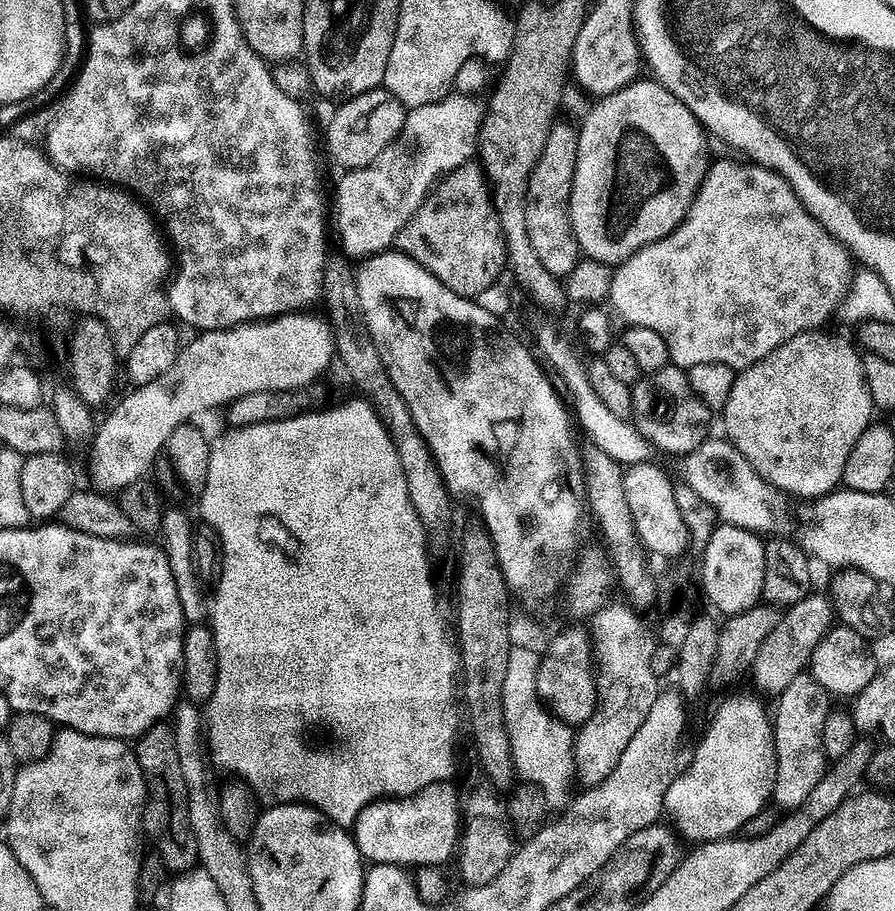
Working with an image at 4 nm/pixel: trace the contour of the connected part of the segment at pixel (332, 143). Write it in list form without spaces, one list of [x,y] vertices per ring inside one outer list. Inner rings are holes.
[[[383,86],[371,88],[357,96],[349,96],[337,104],[340,105],[329,118],[328,129],[322,132],[322,140],[326,145],[327,155],[329,152],[344,170],[361,168],[374,162],[374,158],[378,158],[378,154],[382,154],[382,150],[386,150],[386,146],[390,146],[390,142],[398,138],[406,119],[404,104],[398,102],[398,98],[394,98],[394,94],[390,94]]]

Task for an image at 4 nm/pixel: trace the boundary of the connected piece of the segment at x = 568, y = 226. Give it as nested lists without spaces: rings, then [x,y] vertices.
[[[556,122],[550,130],[541,157],[530,174],[529,188],[526,190],[526,230],[529,231],[530,245],[546,270],[559,278],[569,276],[582,257],[568,213],[570,190],[578,162],[579,137],[580,133],[575,127]]]

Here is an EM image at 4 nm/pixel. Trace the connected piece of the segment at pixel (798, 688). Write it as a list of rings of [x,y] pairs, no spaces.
[[[811,671],[799,672],[776,697],[776,712],[771,713],[774,748],[776,750],[776,777],[772,787],[772,800],[781,809],[796,808],[822,782],[830,761],[822,746],[822,729],[826,718],[834,711],[833,697],[820,685]]]

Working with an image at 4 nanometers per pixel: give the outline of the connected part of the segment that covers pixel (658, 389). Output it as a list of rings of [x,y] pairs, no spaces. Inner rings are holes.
[[[669,366],[641,375],[638,383],[631,385],[631,390],[634,398],[632,417],[636,431],[643,439],[645,436],[654,447],[683,458],[689,452],[697,451],[709,439],[708,427],[714,420],[714,414],[706,402],[694,394],[685,369]]]

